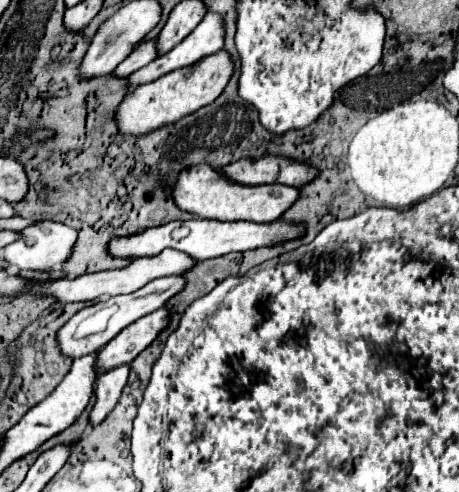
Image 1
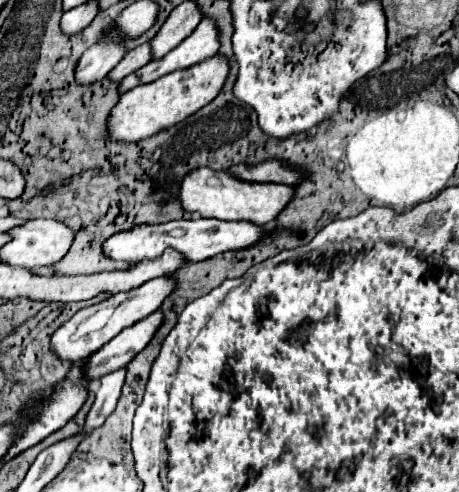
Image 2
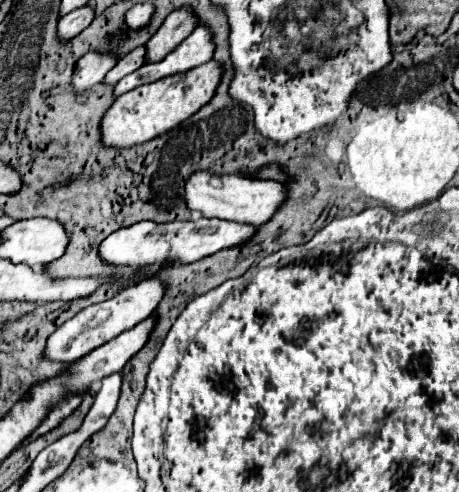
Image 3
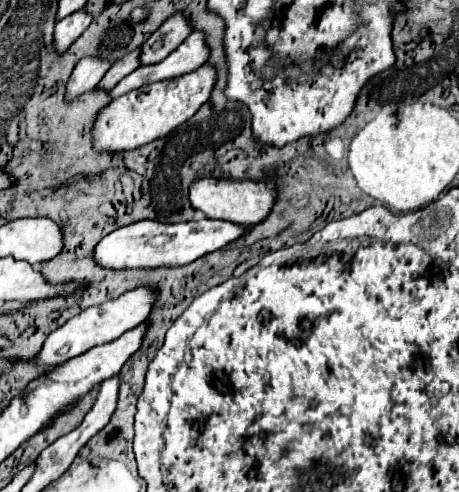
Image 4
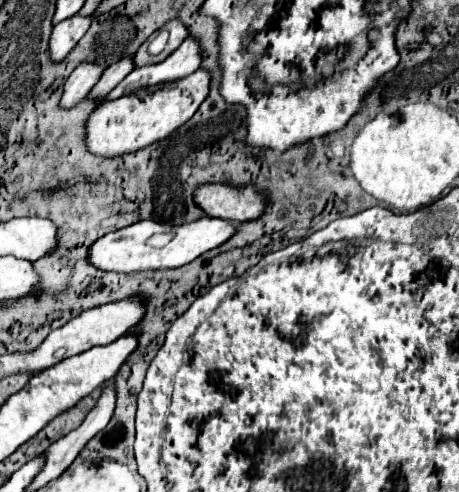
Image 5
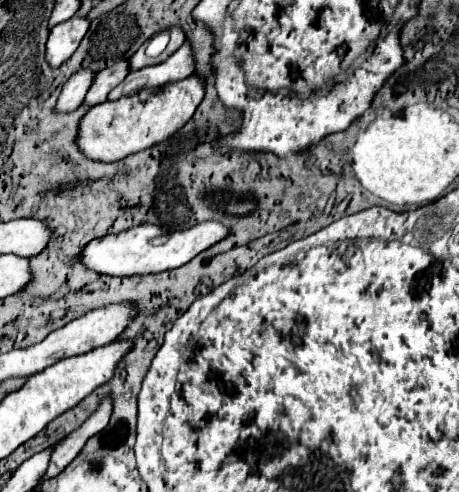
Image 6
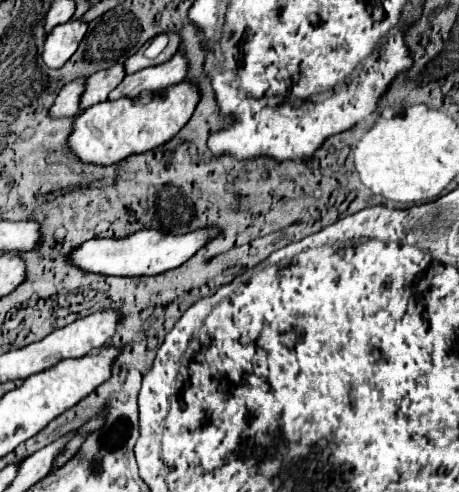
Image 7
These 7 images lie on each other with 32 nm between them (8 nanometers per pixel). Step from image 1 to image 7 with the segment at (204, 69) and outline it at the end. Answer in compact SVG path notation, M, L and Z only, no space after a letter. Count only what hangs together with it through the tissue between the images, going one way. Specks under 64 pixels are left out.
M184 80L168 86L164 92L142 92L136 98L120 98L116 102L100 102L84 110L70 134L70 146L80 160L90 164L116 164L132 154L152 150L168 142L190 120L200 102L200 88L196 82Z

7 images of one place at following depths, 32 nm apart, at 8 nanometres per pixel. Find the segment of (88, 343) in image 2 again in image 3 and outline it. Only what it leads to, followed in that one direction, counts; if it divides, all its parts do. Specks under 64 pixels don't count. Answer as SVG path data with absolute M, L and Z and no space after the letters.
M152 278L152 280L140 282L138 286L132 286L128 290L118 292L110 300L104 300L100 304L94 304L94 306L88 306L88 308L80 310L74 318L64 322L48 338L46 358L56 360L56 362L74 362L74 360L90 354L94 348L110 342L118 334L122 334L124 330L128 330L128 328L136 326L138 322L146 320L156 310L156 306L160 304L164 294L166 294L166 284L160 278Z

